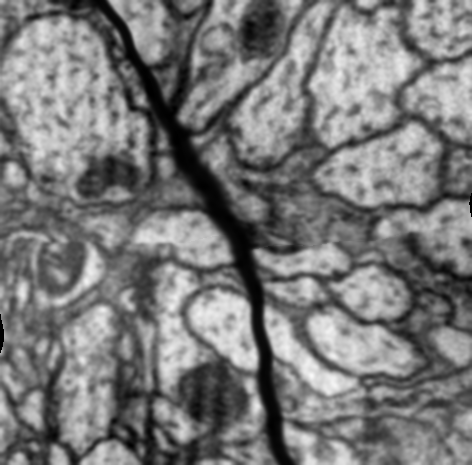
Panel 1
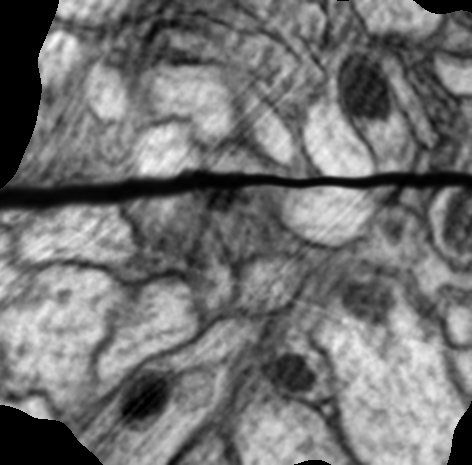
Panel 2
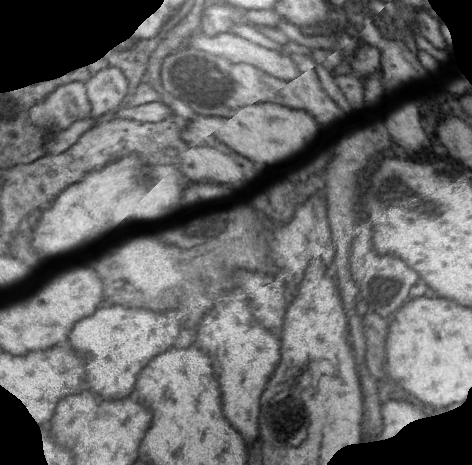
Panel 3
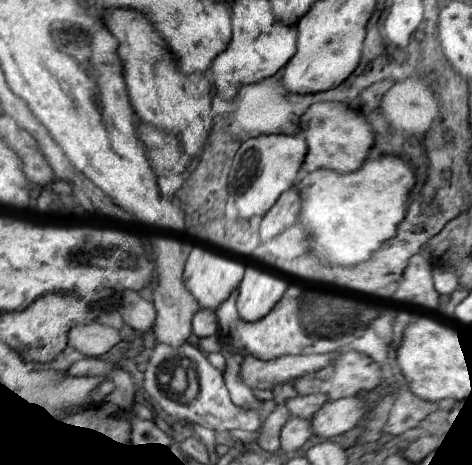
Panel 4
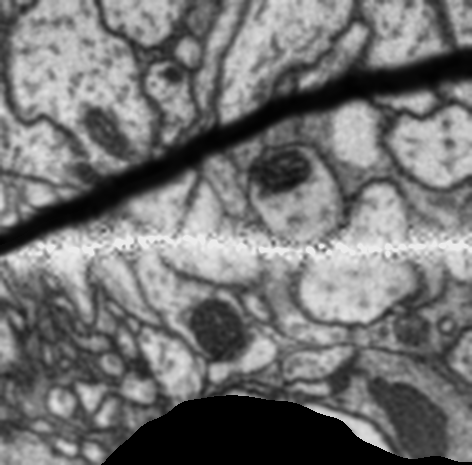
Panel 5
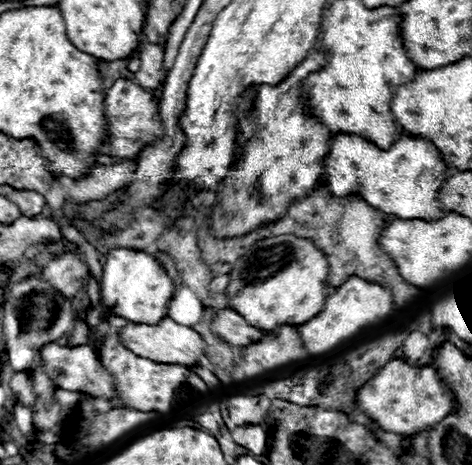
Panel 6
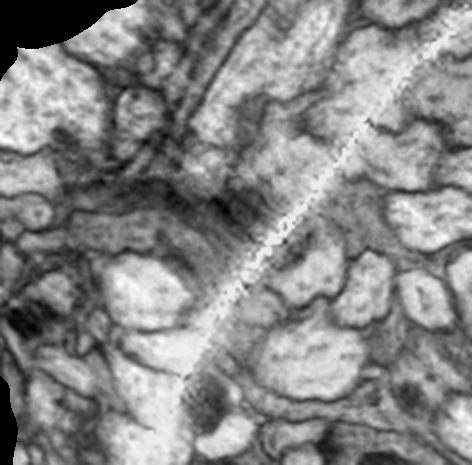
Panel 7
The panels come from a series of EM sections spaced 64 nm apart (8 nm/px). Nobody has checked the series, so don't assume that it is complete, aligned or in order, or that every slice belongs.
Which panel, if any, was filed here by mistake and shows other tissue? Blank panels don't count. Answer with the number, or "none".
none

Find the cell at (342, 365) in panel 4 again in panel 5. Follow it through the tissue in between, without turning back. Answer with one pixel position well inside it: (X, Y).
(181, 373)

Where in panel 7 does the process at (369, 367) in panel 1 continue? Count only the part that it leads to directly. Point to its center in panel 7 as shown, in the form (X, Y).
(300, 356)

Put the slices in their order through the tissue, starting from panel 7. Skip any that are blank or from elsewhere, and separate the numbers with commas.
7, 6, 5, 4, 3, 2, 1

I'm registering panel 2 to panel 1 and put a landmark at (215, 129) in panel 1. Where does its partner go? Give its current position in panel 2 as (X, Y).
(206, 320)

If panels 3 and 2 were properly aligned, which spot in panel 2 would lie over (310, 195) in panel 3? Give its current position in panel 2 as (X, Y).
(309, 255)

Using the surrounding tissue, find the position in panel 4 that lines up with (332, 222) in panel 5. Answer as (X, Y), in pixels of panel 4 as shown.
(297, 161)

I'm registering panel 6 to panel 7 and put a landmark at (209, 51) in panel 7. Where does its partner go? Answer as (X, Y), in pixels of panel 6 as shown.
(187, 42)

